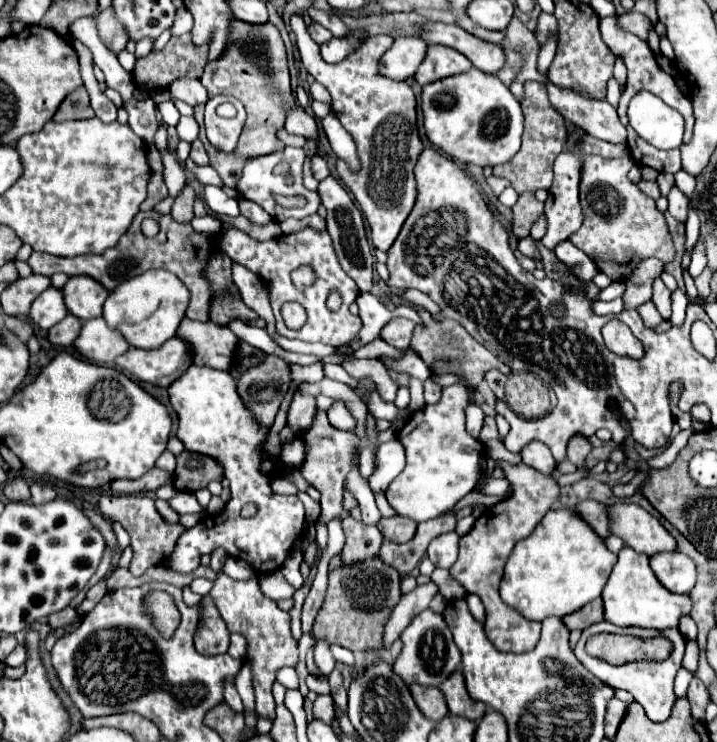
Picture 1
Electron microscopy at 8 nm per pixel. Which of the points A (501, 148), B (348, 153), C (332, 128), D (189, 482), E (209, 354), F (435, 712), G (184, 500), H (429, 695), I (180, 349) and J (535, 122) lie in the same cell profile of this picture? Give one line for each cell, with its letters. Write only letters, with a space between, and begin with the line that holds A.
A
B C
D
E
F H
G
I
J

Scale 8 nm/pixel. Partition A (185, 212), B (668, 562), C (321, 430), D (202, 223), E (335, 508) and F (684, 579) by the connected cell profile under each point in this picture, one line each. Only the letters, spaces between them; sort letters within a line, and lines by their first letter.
A
B F
C E
D

